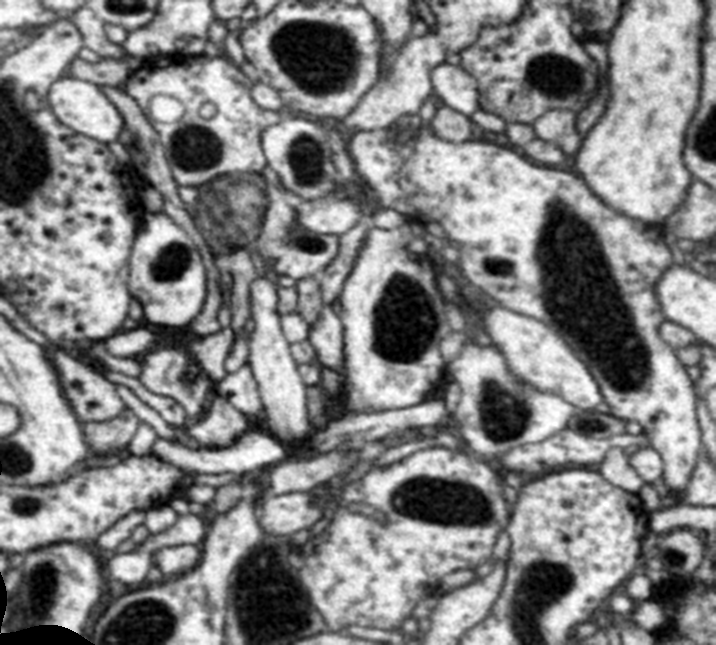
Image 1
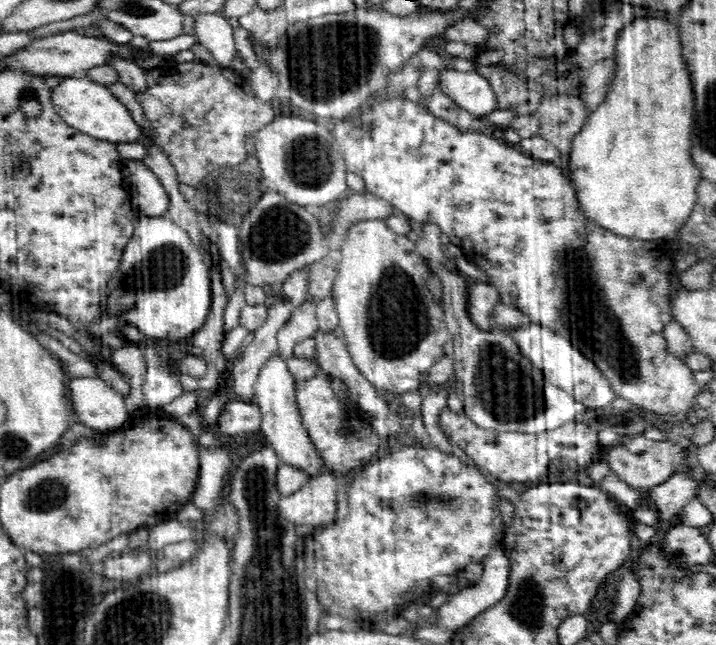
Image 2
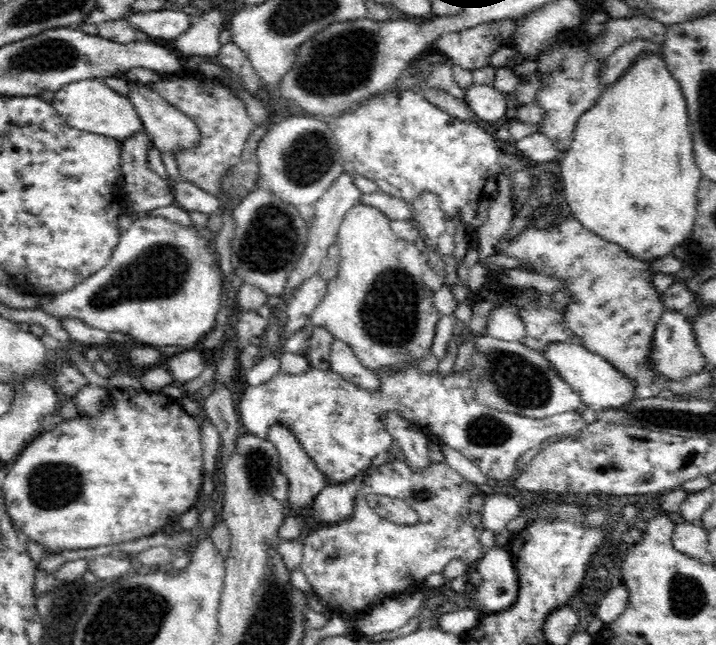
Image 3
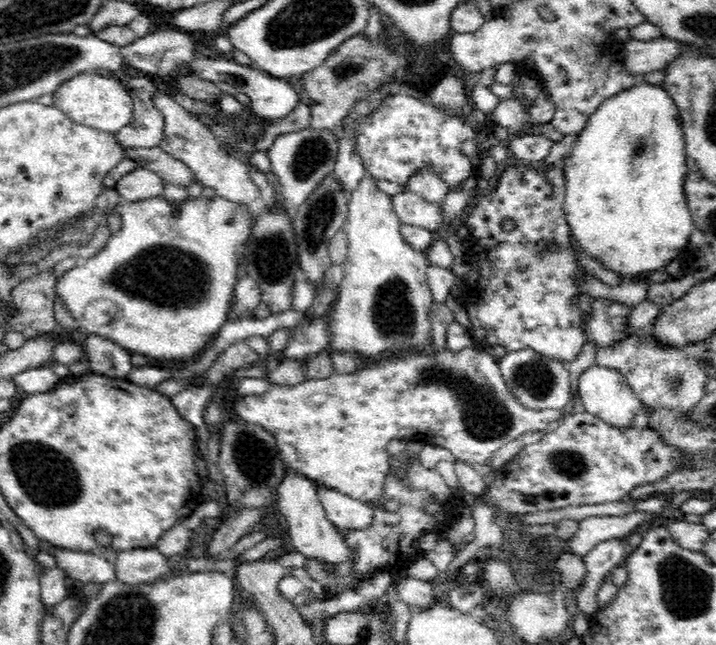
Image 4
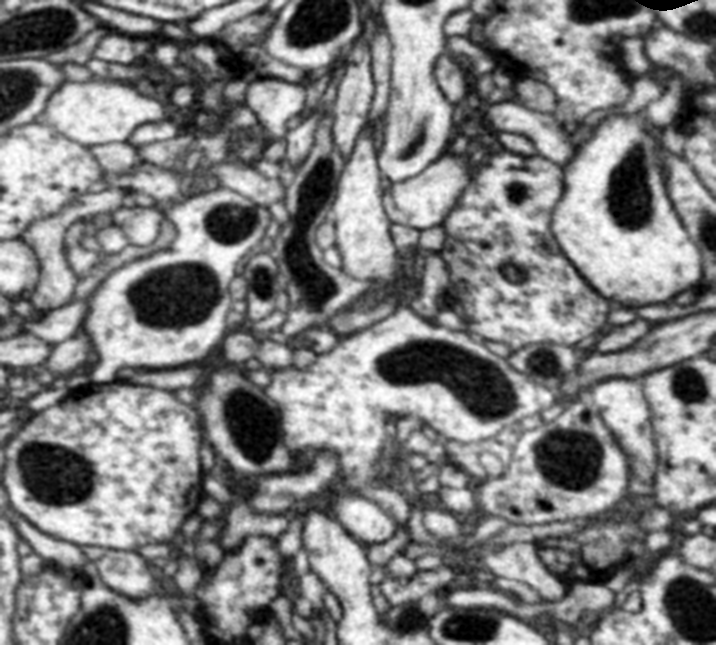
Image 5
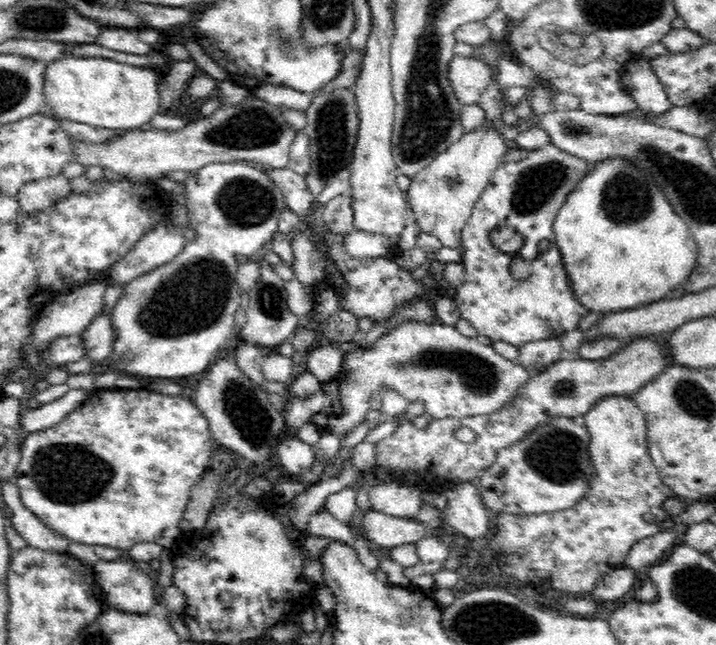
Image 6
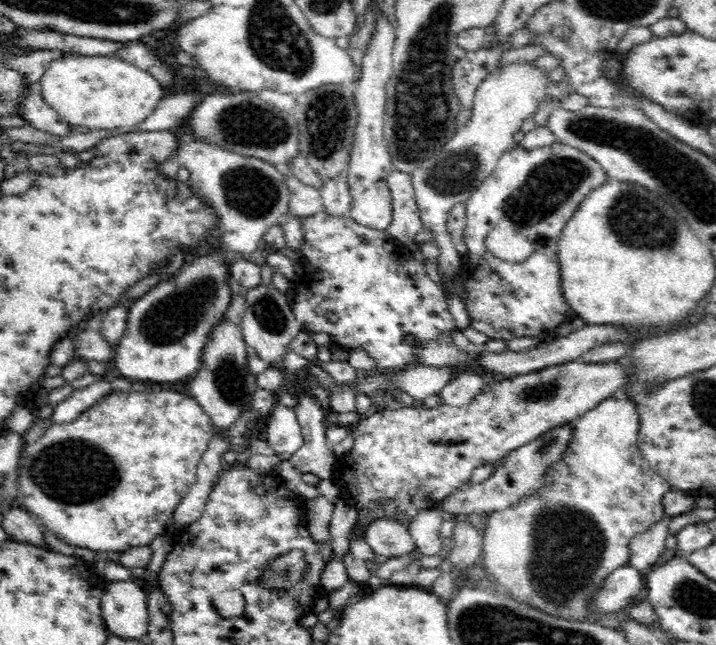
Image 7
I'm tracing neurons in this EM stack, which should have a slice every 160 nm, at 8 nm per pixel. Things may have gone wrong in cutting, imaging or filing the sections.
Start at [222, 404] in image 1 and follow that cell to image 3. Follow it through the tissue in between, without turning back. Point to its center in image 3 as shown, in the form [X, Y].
[339, 425]

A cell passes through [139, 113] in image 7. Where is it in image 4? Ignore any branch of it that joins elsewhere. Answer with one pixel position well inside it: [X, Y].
[95, 101]

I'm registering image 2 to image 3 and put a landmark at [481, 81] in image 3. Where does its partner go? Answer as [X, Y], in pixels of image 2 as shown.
[481, 81]

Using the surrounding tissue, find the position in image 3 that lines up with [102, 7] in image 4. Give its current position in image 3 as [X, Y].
[103, 10]

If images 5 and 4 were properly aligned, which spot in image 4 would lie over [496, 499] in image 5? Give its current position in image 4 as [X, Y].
[486, 495]

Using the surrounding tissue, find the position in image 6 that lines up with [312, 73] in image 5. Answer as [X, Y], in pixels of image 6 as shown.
[313, 72]

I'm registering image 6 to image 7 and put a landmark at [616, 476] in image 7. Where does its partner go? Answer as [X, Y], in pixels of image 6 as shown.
[621, 480]

